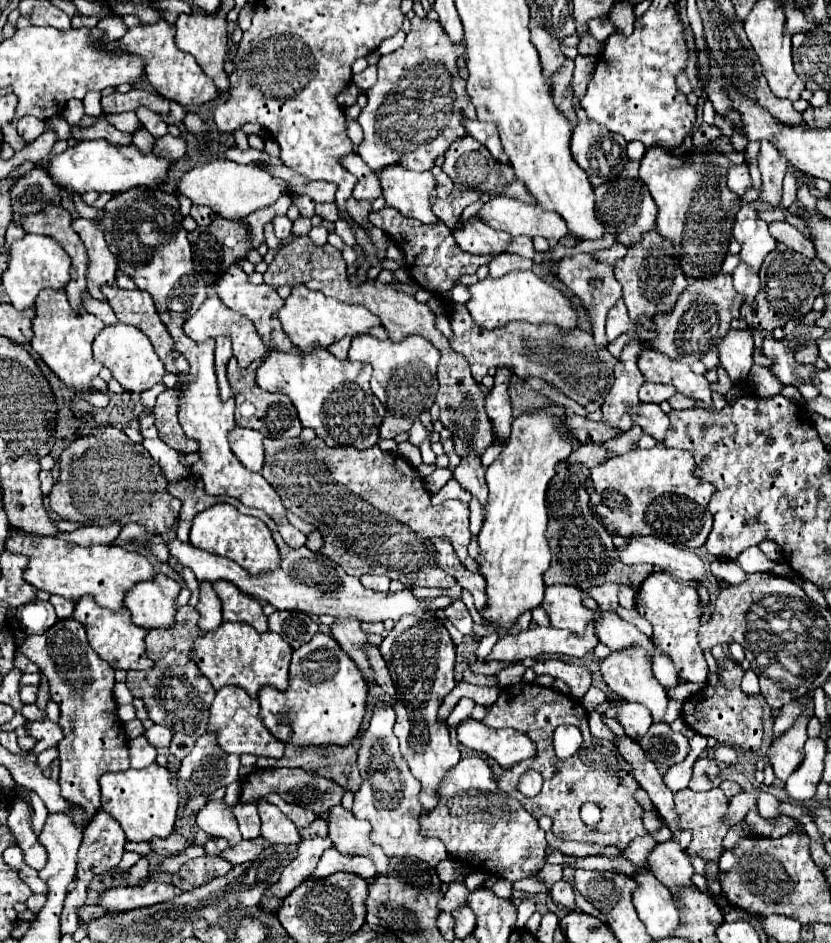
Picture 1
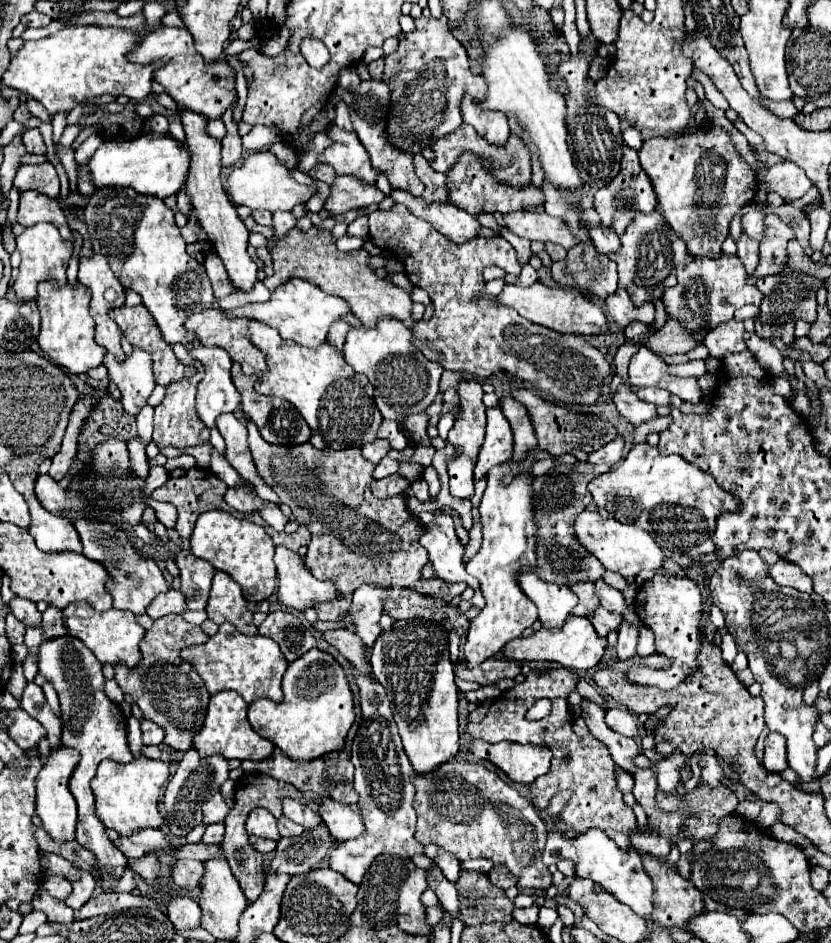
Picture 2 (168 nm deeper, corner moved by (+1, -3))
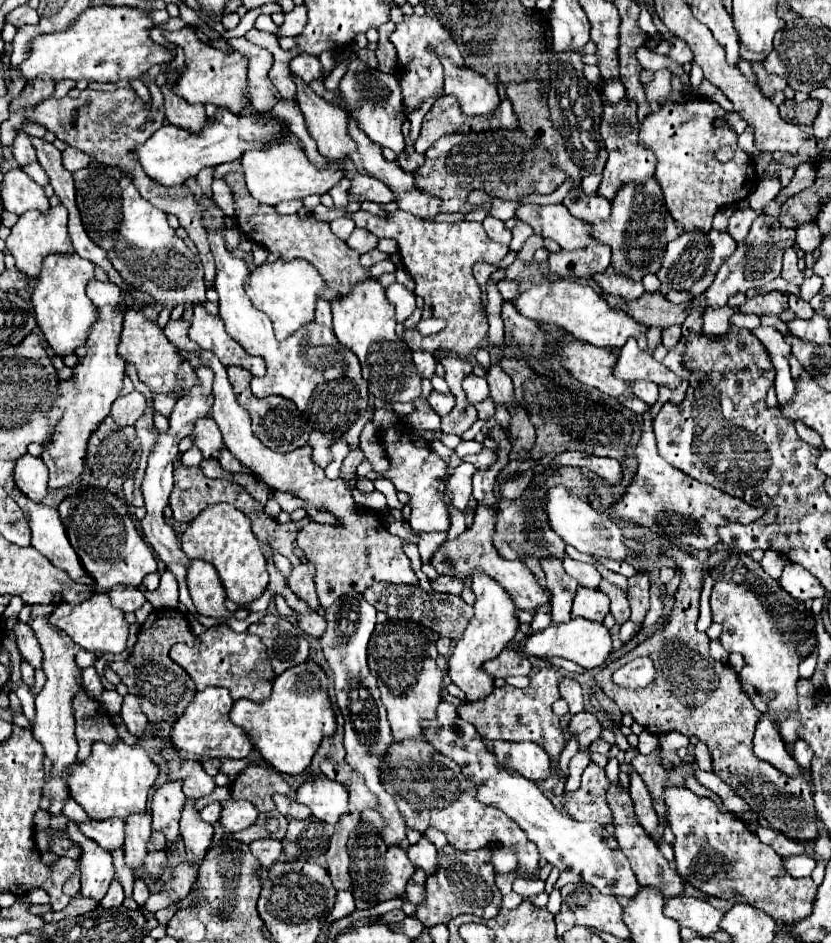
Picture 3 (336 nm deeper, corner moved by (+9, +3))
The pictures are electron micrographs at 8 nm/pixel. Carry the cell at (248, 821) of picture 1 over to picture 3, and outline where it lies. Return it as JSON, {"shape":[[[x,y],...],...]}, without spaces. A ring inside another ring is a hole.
{"shape":[[[277,839],[253,841],[249,847],[251,847],[251,853],[257,857],[257,861],[261,863],[261,867],[271,867],[283,851],[283,843]]]}

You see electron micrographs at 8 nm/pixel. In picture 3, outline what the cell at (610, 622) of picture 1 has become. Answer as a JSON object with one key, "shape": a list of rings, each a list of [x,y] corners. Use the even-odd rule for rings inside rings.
{"shape":[[[579,585],[577,595],[573,599],[573,609],[571,617],[585,617],[591,621],[603,621],[605,615],[609,613],[609,597],[605,597],[599,589],[589,589]]]}

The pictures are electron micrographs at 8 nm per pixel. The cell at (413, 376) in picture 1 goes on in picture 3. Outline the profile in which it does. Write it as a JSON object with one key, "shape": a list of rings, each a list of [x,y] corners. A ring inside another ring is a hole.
{"shape":[[[375,277],[357,283],[349,295],[339,295],[331,301],[333,331],[337,339],[349,347],[361,361],[369,393],[381,401],[413,401],[421,395],[421,377],[413,365],[411,351],[395,333],[395,307],[387,301],[385,287]]]}

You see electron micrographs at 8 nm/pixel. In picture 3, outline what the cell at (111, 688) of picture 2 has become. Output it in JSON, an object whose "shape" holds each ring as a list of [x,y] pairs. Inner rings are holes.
{"shape":[[[95,667],[83,669],[83,689],[85,689],[85,693],[87,693],[91,699],[99,699],[99,697],[101,697],[103,685],[101,685],[97,673],[95,673]]]}

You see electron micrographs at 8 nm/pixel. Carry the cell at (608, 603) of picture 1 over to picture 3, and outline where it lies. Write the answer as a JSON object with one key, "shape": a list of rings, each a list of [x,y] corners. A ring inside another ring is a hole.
{"shape":[[[547,557],[541,561],[543,571],[547,575],[547,589],[551,591],[551,621],[553,623],[565,623],[571,619],[571,603],[573,603],[573,595],[577,591],[577,581],[573,577],[569,577],[563,571],[561,559],[557,557]]]}

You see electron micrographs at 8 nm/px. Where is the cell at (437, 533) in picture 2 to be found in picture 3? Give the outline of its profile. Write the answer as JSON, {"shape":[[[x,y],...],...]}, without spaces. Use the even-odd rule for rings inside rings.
{"shape":[[[399,421],[395,427],[377,431],[377,439],[385,447],[389,469],[385,477],[395,485],[397,491],[405,491],[411,501],[411,519],[409,525],[415,531],[447,531],[449,529],[449,513],[445,507],[445,501],[439,497],[439,487],[447,471],[447,463],[431,449],[431,447],[417,447],[411,437],[411,427],[403,421]]]}

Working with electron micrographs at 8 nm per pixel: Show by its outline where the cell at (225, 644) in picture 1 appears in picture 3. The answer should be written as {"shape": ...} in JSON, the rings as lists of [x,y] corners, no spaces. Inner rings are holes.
{"shape":[[[211,627],[203,635],[195,637],[195,647],[187,647],[177,643],[171,647],[171,659],[187,671],[187,675],[195,681],[197,689],[205,687],[225,687],[229,689],[233,701],[251,699],[255,703],[265,701],[271,695],[271,685],[275,681],[275,673],[269,665],[265,645],[257,635],[235,633],[229,627]]]}

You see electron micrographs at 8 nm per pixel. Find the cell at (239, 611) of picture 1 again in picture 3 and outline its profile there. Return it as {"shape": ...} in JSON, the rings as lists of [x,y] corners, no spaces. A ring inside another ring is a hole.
{"shape":[[[193,559],[187,567],[187,587],[195,609],[201,615],[215,619],[229,619],[229,611],[225,609],[225,591],[219,581],[215,567],[207,561]]]}

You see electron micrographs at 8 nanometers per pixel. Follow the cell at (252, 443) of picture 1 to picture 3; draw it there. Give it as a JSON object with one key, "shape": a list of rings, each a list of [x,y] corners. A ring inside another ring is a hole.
{"shape":[[[197,419],[197,427],[193,427],[193,443],[199,447],[205,459],[219,457],[219,449],[223,445],[221,431],[213,419]]]}

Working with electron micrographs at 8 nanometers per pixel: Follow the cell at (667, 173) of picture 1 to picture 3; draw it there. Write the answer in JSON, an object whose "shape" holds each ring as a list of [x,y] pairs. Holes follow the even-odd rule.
{"shape":[[[687,99],[665,103],[665,107],[641,123],[639,139],[657,157],[655,179],[663,189],[667,209],[685,231],[709,231],[717,209],[747,199],[757,181],[753,159],[739,149],[737,133],[727,123],[715,125],[719,119],[725,119],[725,111],[717,103],[709,99]],[[723,145],[735,149],[735,159],[729,163],[719,163],[713,155]]]}

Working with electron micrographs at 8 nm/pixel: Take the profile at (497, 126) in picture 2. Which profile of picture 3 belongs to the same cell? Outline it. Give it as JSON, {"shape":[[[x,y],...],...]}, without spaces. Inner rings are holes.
{"shape":[[[441,57],[445,67],[445,93],[455,95],[465,115],[491,115],[499,105],[497,89],[477,71],[459,67]]]}

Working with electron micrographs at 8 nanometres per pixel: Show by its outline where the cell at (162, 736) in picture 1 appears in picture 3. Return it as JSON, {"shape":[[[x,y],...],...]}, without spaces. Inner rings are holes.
{"shape":[[[127,695],[125,697],[123,709],[121,709],[119,715],[121,715],[121,719],[123,719],[123,723],[125,723],[125,727],[127,727],[127,731],[131,735],[135,735],[135,737],[141,737],[143,735],[143,731],[145,731],[145,727],[147,727],[149,721],[143,715],[143,711],[139,707],[139,701],[133,695]]]}

